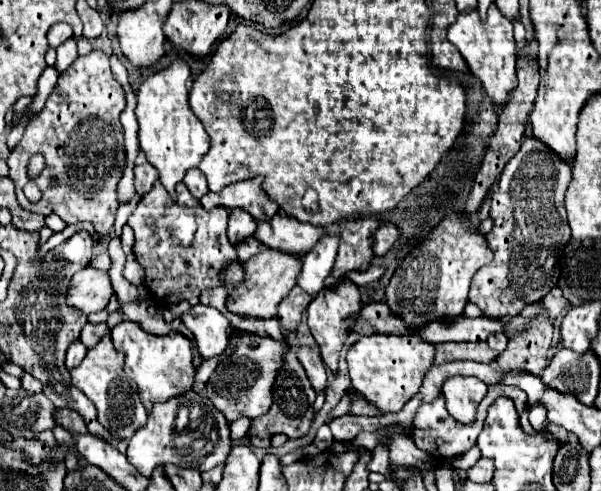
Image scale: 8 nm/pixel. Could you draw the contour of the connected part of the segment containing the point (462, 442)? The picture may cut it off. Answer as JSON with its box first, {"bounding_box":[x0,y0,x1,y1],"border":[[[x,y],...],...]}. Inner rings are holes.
{"bounding_box":[382,384,528,462],"border":[[[506,384],[490,386],[486,398],[484,398],[484,400],[480,402],[480,406],[478,406],[478,414],[476,414],[476,420],[474,420],[472,424],[460,424],[460,422],[456,422],[456,420],[448,414],[448,410],[446,410],[446,406],[444,406],[444,396],[440,394],[434,402],[422,404],[422,406],[416,410],[416,416],[414,416],[410,428],[406,428],[406,430],[398,430],[398,428],[392,428],[392,426],[390,426],[390,428],[384,428],[382,444],[388,446],[388,444],[390,444],[390,438],[392,438],[394,434],[406,434],[406,436],[410,436],[410,438],[414,440],[414,444],[416,444],[420,450],[428,452],[436,462],[446,462],[446,460],[450,460],[450,458],[462,456],[466,450],[470,450],[472,446],[476,446],[476,438],[478,438],[478,434],[482,432],[482,424],[484,424],[484,418],[486,418],[486,410],[488,410],[488,406],[490,406],[496,398],[500,398],[500,396],[508,396],[510,400],[514,400],[516,410],[518,410],[518,416],[522,416],[524,408],[528,406],[528,396],[524,394],[524,390],[520,390],[520,388],[516,388],[516,386],[506,386]]]}

